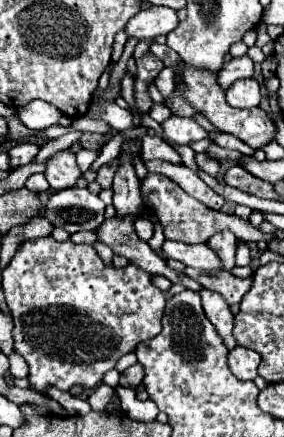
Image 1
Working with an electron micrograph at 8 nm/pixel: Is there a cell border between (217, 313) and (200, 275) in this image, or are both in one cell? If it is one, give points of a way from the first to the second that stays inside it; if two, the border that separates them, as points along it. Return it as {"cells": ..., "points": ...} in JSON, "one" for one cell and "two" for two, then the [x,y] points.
{"cells":"two","points":[[203,288],[219,293],[228,302],[228,305],[231,306]]}

